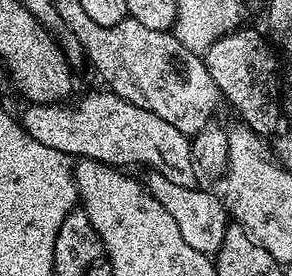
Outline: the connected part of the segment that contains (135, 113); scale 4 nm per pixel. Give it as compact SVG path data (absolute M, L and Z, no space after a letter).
M103 92L88 93L81 101L71 103L29 104L22 116L24 130L58 155L101 161L104 165L117 167L149 165L149 170L170 179L170 183L185 184L184 173L190 172L194 164L189 134L178 131L174 123L158 119L158 115L122 99L117 93Z

